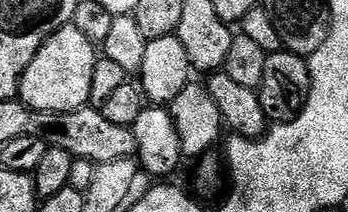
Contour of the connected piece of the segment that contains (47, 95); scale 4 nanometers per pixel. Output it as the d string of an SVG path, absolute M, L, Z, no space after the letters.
M74 23L61 26L39 48L37 55L33 55L33 63L29 63L29 67L25 67L25 75L19 84L18 100L28 105L30 109L36 109L37 111L57 111L58 113L64 113L65 111L84 108L91 99L91 92L93 91L93 67L96 60L96 42L85 39L85 35L81 35L81 31L77 31Z

